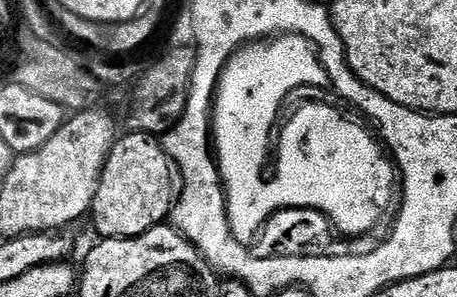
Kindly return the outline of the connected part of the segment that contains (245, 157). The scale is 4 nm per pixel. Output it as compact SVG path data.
M294 33L241 46L229 58L217 81L213 99L211 141L215 146L217 167L221 171L221 184L225 187L225 210L229 216L229 226L239 242L252 242L273 213L287 208L309 208L322 212L338 234L350 239L371 231L381 221L385 209L394 204L395 165L390 154L374 134L373 138L359 122L344 117L339 110L332 109L329 105L305 105L282 127L277 174L270 181L261 178L265 143L269 139L281 103L289 93L303 86L328 88L329 76L311 42Z

